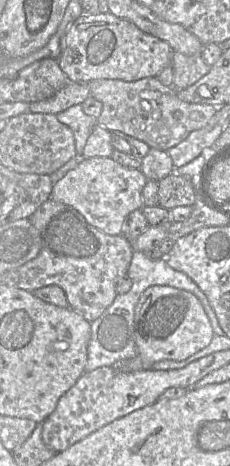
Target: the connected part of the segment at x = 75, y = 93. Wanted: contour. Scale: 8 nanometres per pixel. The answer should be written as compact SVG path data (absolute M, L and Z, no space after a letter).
M69 82L48 99L29 103L31 113L56 115L90 97L88 83Z

